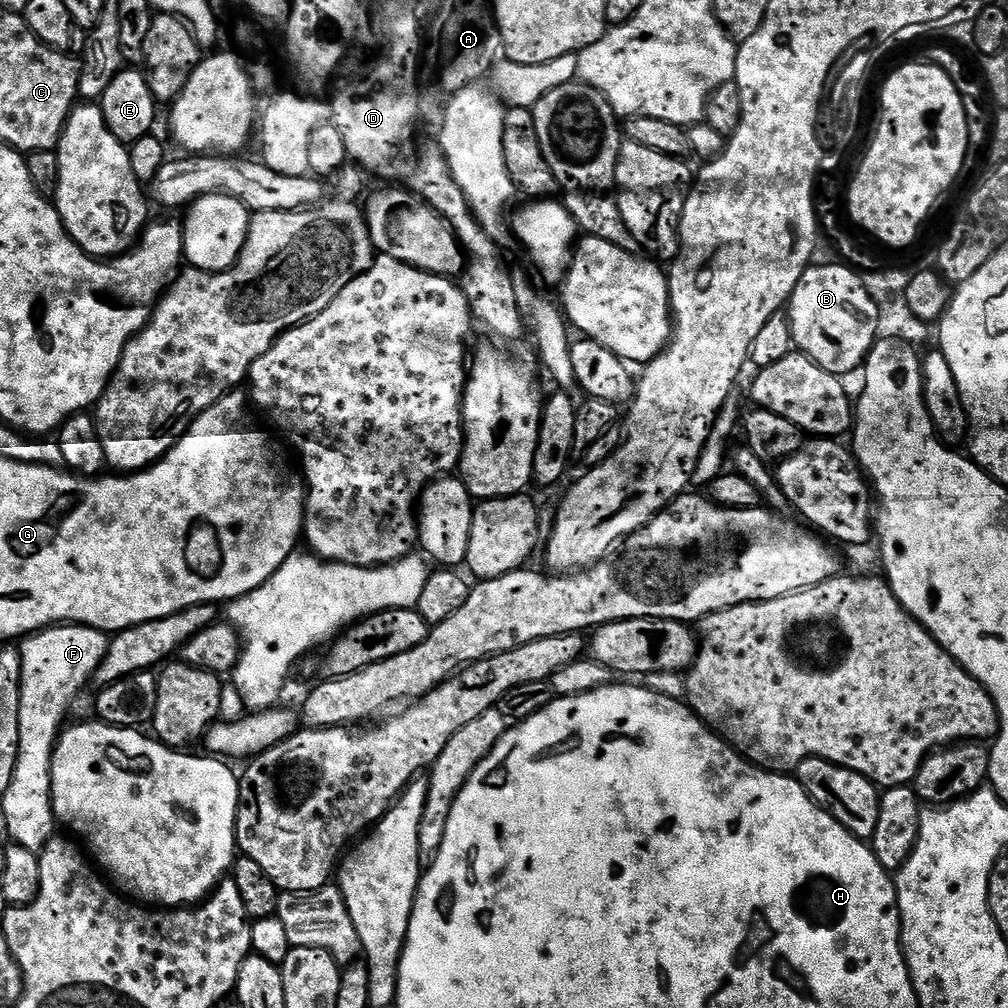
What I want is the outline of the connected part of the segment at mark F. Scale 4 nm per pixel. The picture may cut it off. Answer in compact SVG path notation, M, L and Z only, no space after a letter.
M61 624L51 628L43 628L40 632L33 632L31 636L27 637L19 645L20 653L22 654L22 690L20 691L20 709L18 710L18 758L14 766L14 778L10 782L10 790L6 790L6 794L2 797L2 804L4 804L4 824L8 827L8 832L11 843L18 846L26 846L26 850L34 853L41 853L44 851L46 845L54 839L55 828L58 828L58 821L56 815L52 812L52 751L56 749L56 742L60 738L60 733L65 727L64 715L68 712L68 707L72 704L72 699L87 686L88 680L90 681L95 677L96 671L100 668L100 663L106 658L108 647L110 645L110 636L107 632L100 632L97 628L87 628L85 624Z

